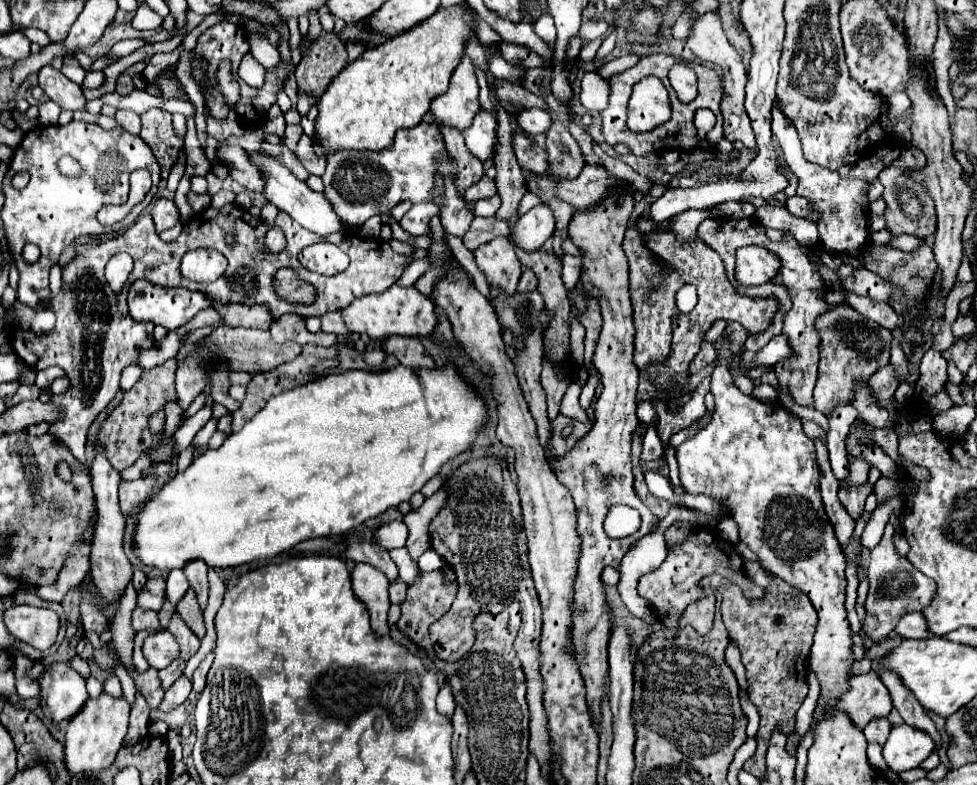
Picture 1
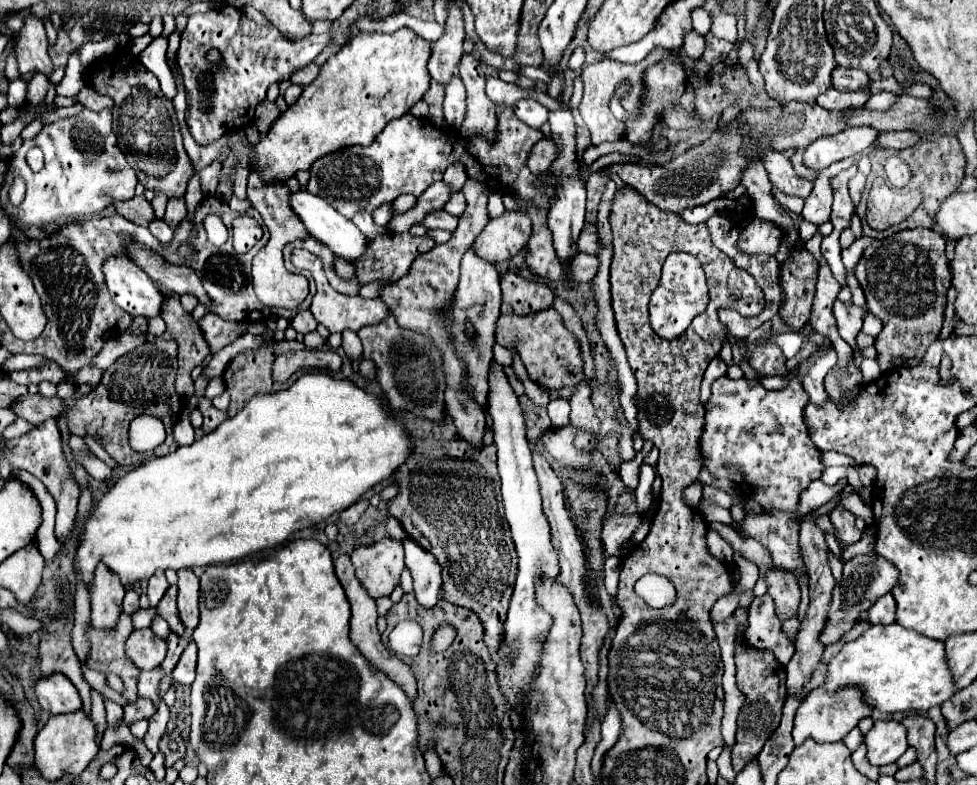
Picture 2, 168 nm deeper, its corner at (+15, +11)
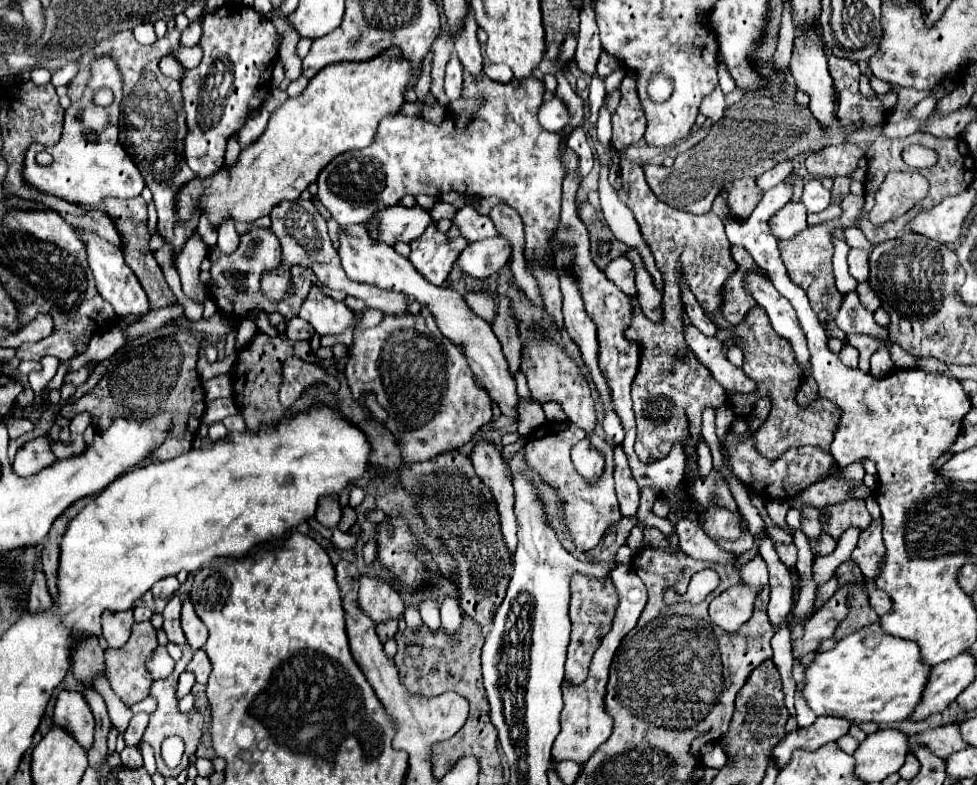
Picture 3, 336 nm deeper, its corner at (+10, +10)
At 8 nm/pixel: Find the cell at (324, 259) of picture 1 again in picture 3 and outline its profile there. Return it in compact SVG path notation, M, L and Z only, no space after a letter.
M319 285L311 287L309 297L299 311L299 317L309 321L319 337L343 333L357 319L357 315L359 313L351 311L345 303L339 303L333 297L325 295Z

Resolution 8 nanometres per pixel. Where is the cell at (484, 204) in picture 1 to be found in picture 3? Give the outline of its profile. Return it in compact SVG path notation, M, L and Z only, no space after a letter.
M437 201L437 203L433 205L433 209L431 209L433 221L439 221L439 219L453 219L455 213L457 213L457 209L455 209L453 205L449 205L449 203L443 203L443 201Z

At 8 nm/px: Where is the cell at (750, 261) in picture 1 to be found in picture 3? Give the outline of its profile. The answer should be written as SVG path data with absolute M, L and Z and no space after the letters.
M789 203L781 207L771 219L769 219L769 229L771 235L779 241L795 237L799 231L807 227L807 211L801 203Z

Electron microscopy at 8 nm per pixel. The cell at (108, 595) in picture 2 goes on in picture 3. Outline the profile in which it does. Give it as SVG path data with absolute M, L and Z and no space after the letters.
M133 609L127 611L107 611L103 615L103 637L107 639L109 647L121 647L131 633L133 625Z

